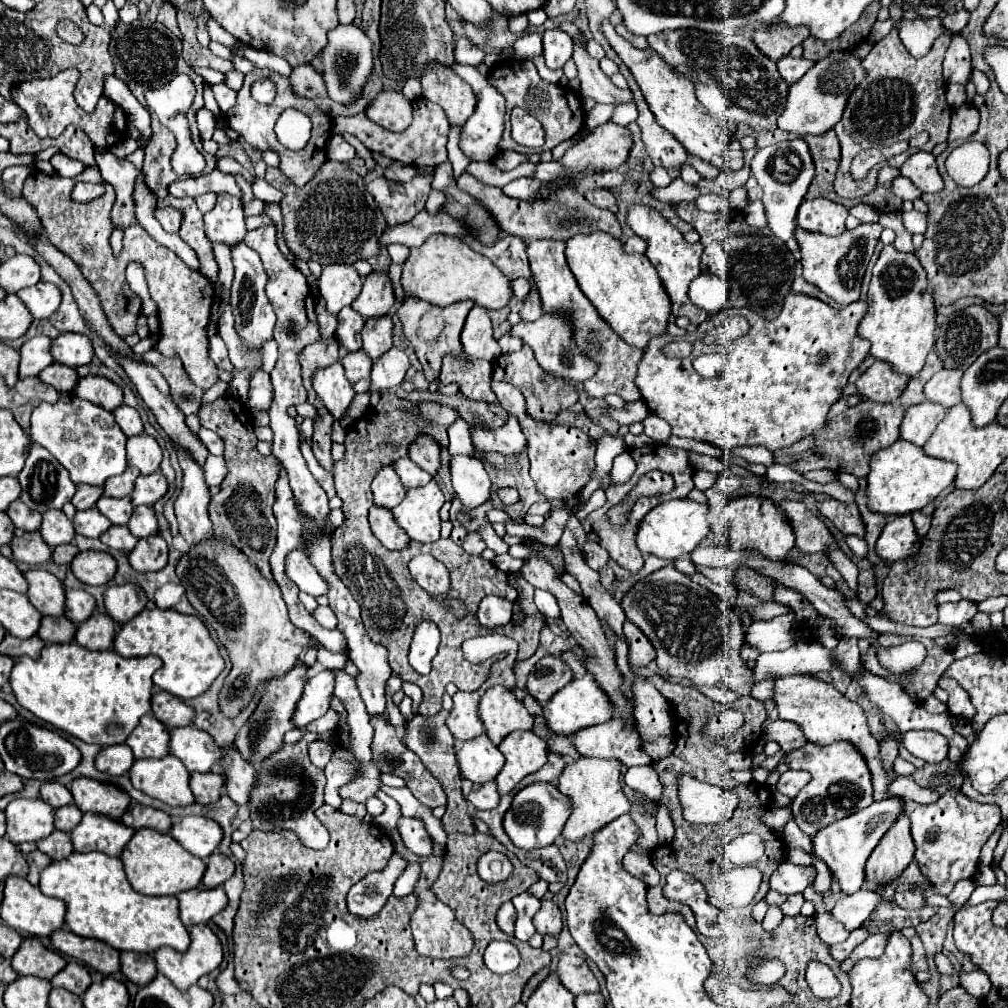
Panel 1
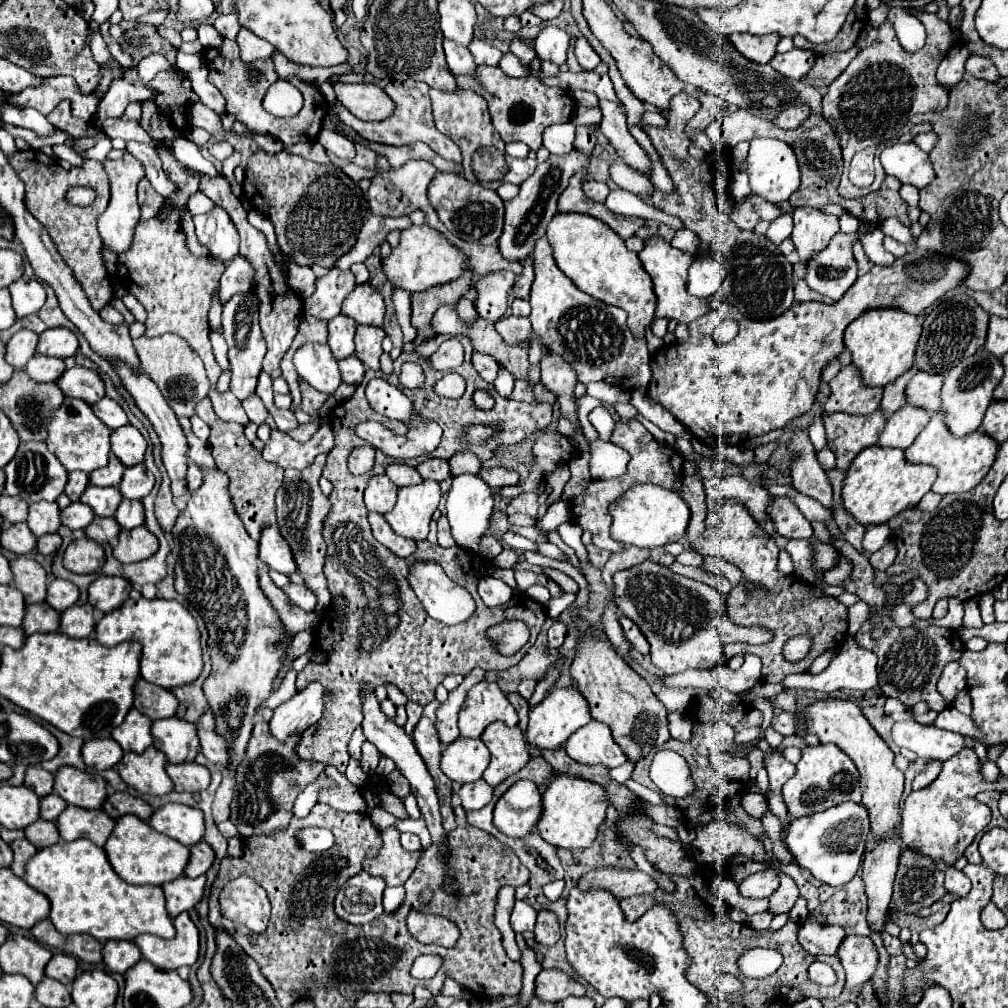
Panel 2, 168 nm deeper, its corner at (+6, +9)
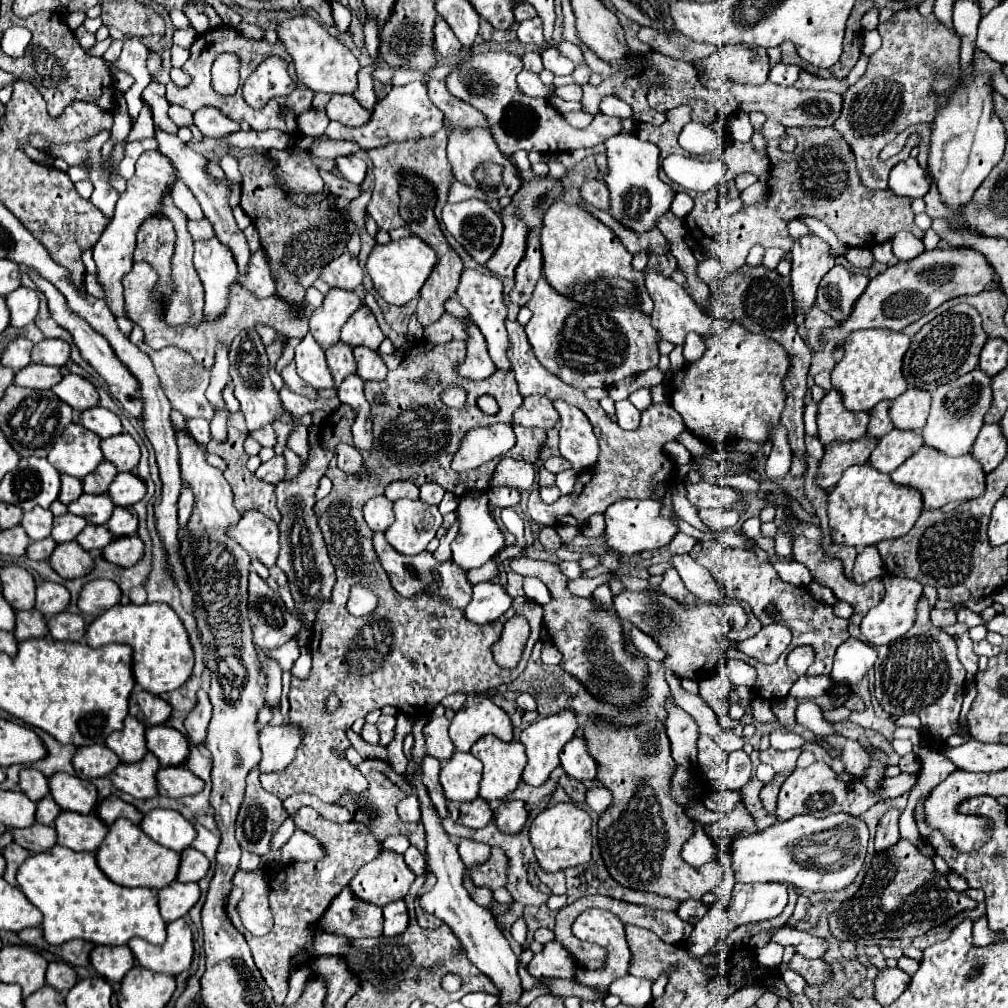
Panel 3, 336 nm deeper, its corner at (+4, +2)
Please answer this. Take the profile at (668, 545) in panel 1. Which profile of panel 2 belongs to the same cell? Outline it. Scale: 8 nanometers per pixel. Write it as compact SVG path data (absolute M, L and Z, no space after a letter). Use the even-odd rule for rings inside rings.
M637 484L621 494L611 506L611 538L621 544L639 548L661 548L669 542L677 542L689 524L689 506L683 502L679 492L657 488L653 484Z

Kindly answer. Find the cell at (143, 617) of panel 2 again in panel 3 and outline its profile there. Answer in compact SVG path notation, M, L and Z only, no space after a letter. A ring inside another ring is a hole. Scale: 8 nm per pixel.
M145 603L145 605L115 605L103 615L99 615L85 635L87 645L103 647L109 643L127 643L133 647L133 675L139 687L149 693L161 695L179 689L193 671L195 655L189 643L187 629L183 621L165 603Z

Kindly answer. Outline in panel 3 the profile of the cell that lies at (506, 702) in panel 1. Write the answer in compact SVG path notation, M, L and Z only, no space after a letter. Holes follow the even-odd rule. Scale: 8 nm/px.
M473 695L455 713L449 727L449 737L453 739L457 751L469 751L477 739L489 733L497 735L503 741L511 741L511 717L501 707L497 707L489 697Z

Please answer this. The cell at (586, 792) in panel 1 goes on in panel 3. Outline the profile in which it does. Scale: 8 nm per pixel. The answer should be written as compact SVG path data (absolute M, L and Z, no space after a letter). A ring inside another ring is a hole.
M565 801L543 809L531 823L529 835L535 847L535 857L545 871L561 871L587 863L591 859L591 815L579 805Z

